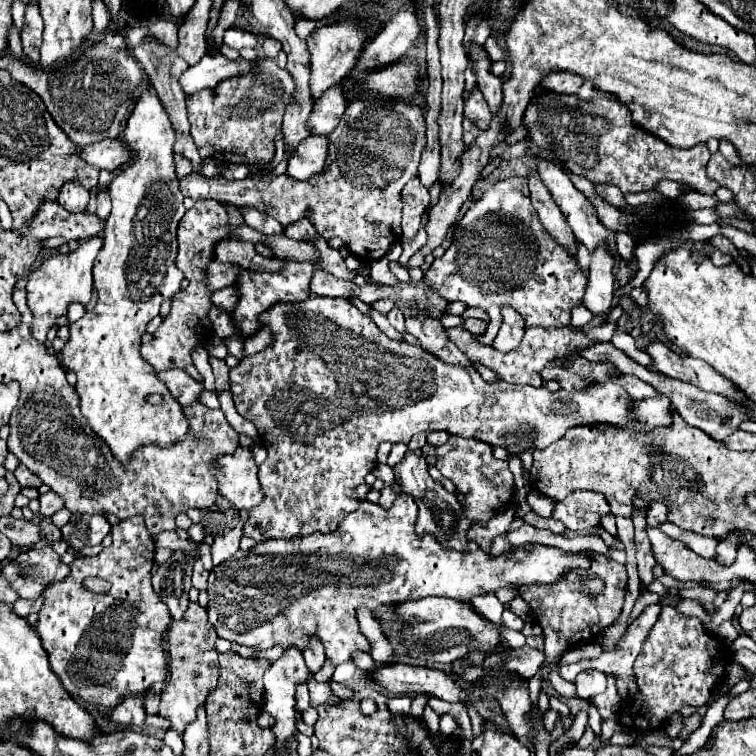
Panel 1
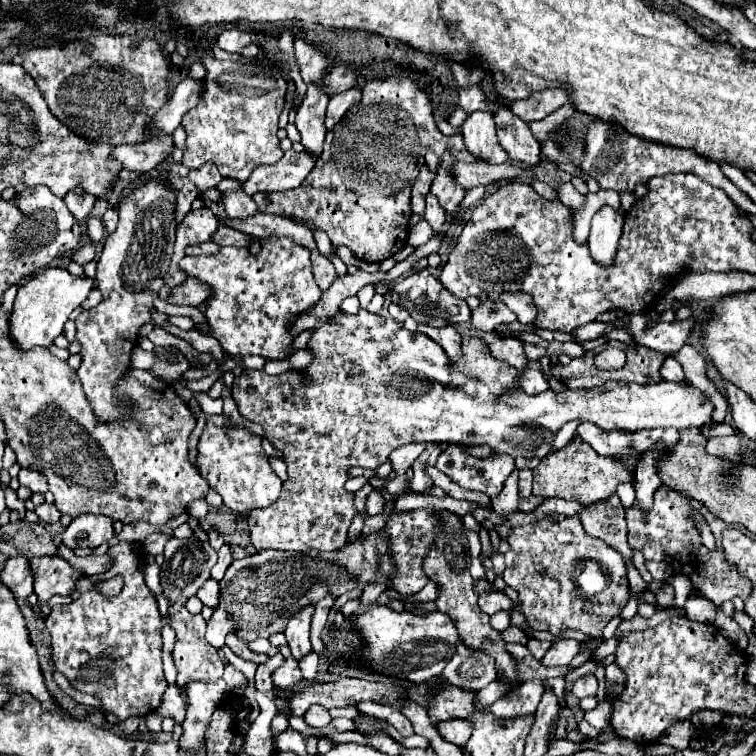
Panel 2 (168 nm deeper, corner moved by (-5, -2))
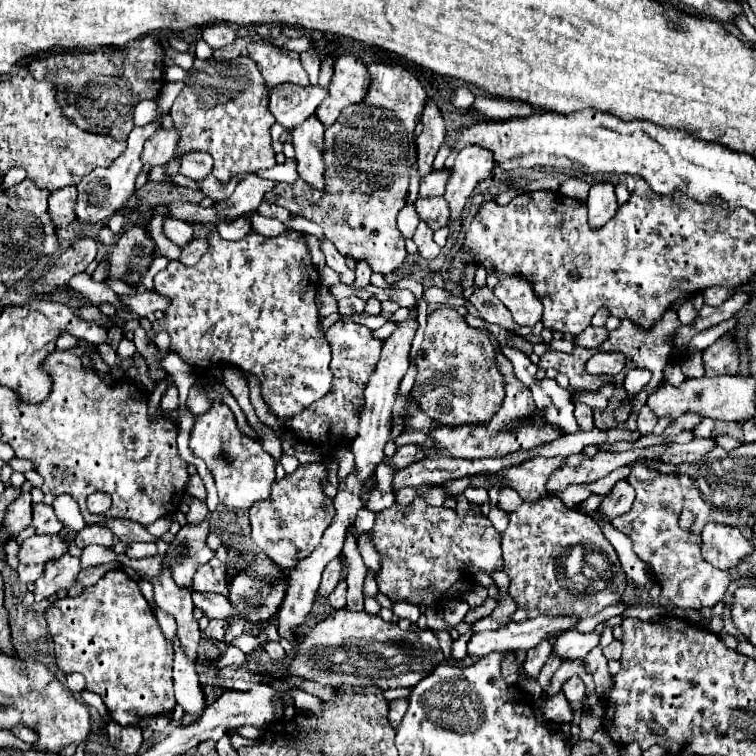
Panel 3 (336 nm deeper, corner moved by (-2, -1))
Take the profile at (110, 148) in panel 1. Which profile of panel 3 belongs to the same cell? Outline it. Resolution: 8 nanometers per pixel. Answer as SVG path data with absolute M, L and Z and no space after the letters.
M160 127L156 131L156 135L152 135L146 143L144 143L144 153L142 153L142 163L150 163L152 167L156 165L166 165L174 153L176 153L176 145L178 145L178 131L172 129L164 129Z

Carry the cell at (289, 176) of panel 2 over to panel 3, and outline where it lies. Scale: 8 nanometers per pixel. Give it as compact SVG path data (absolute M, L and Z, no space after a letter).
M248 175L232 193L232 197L214 203L214 209L218 213L220 221L232 223L242 215L250 215L252 211L258 209L258 205L262 203L264 193L272 191L276 183L268 181L268 179L260 179L258 175Z

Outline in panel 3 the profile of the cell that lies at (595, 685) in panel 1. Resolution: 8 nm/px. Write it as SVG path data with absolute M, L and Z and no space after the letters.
M570 677L564 685L562 685L562 693L566 695L566 699L570 703L578 703L584 699L584 683L580 677Z

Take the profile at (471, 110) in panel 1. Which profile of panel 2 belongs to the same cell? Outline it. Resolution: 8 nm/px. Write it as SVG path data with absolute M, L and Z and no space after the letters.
M483 110L471 112L463 122L463 138L467 150L473 156L479 156L489 164L503 164L507 160L507 154L497 142L491 112L483 112Z

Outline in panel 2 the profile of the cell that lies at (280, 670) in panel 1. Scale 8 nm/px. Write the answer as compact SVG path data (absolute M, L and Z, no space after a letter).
M313 606L311 608L303 608L303 612L297 612L295 616L291 616L291 620L289 620L287 628L285 628L285 636L289 640L291 656L297 662L311 652L311 642L309 642L311 616L313 616Z

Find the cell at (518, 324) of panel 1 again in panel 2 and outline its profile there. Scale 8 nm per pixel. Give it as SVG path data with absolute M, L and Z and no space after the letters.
M525 292L503 294L501 302L503 302L511 312L515 312L515 316L517 316L517 320L519 320L521 324L531 324L531 322L535 320L535 316L537 316L535 304L533 304L531 296L527 296Z

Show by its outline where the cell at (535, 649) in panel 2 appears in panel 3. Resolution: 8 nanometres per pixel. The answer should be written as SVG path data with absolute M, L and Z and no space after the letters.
M550 641L548 643L542 643L540 647L534 647L534 649L528 651L528 657L524 661L524 671L526 671L528 677L534 677L534 679L538 677L538 673L544 667L550 651L552 651L552 643Z

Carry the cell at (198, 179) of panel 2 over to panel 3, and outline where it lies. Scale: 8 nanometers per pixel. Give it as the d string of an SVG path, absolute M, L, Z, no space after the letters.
M190 151L188 155L182 157L180 173L190 177L190 179L204 179L212 171L212 155L202 153L202 151Z

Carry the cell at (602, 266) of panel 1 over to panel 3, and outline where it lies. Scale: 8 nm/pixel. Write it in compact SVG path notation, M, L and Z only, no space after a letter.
M594 183L590 187L586 207L588 207L590 227L602 227L604 223L608 223L608 219L612 219L612 215L618 209L614 185L612 183Z

